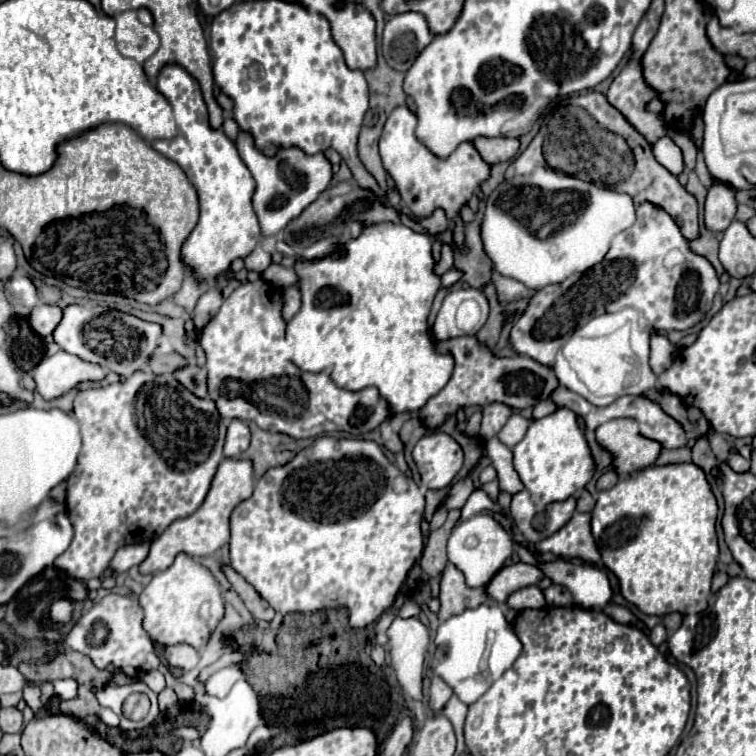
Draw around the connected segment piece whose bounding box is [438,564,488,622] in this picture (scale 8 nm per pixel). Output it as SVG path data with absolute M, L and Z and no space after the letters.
M446 564L442 582L440 582L440 602L442 602L442 606L438 612L438 620L444 622L450 616L462 614L468 608L486 604L488 596L484 594L484 586L482 588L466 586L464 574L456 566Z

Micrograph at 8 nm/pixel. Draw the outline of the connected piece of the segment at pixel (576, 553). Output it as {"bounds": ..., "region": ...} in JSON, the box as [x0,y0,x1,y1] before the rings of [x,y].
{"bounds":[529,512,600,566],"region":[[[576,512],[568,524],[546,540],[529,547],[537,553],[552,552],[555,556],[570,560],[577,558],[588,566],[600,566],[600,552],[590,532],[590,514]]]}

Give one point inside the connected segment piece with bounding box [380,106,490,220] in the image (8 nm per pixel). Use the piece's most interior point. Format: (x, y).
(425, 182)

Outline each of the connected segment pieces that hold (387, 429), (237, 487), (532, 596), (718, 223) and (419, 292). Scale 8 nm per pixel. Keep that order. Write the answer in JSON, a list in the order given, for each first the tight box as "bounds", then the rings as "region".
[{"bounds":[380,420,404,454],"region":[[[392,420],[384,422],[384,424],[380,426],[380,432],[382,432],[382,442],[384,442],[384,446],[386,446],[392,454],[396,454],[396,452],[402,452],[402,450],[404,450],[404,446],[402,446],[402,442],[400,442],[398,434],[396,434],[396,432],[394,432],[394,428],[392,428]]]},{"bounds":[138,458,254,574],"region":[[[226,458],[226,460],[222,460],[220,466],[218,466],[218,470],[216,470],[216,476],[214,476],[214,480],[210,484],[210,490],[206,494],[206,500],[202,502],[202,506],[194,514],[190,514],[190,516],[186,516],[182,520],[172,522],[162,532],[162,536],[158,536],[152,542],[146,560],[138,564],[140,574],[154,574],[158,570],[166,570],[174,562],[176,554],[180,554],[180,552],[186,552],[188,556],[210,556],[218,548],[222,548],[230,540],[228,520],[230,520],[232,510],[240,502],[244,502],[246,498],[252,496],[252,488],[254,488],[252,462],[238,460],[238,458]]]},{"bounds":[506,584,546,610],"region":[[[532,584],[532,586],[526,586],[526,588],[512,592],[508,596],[506,604],[512,610],[526,610],[526,608],[544,608],[546,600],[544,600],[542,590],[536,584]]]},{"bounds":[704,180,736,232],"region":[[[714,180],[714,184],[708,188],[706,202],[704,202],[704,222],[706,228],[712,232],[726,230],[728,224],[736,216],[736,194],[734,188]]]},{"bounds":[286,222,454,414],"region":[[[390,222],[362,228],[362,234],[358,238],[350,238],[346,242],[346,256],[344,258],[330,256],[330,258],[316,260],[316,262],[298,262],[294,266],[294,270],[300,276],[302,308],[286,326],[288,342],[296,344],[294,354],[292,354],[292,362],[304,372],[322,372],[322,370],[326,370],[330,374],[330,378],[334,380],[334,384],[338,384],[340,388],[346,388],[346,390],[362,390],[366,386],[376,386],[380,390],[380,394],[384,394],[384,398],[390,402],[390,408],[392,408],[394,414],[406,414],[406,412],[420,410],[420,406],[424,406],[424,402],[430,396],[434,396],[436,392],[440,392],[446,386],[446,382],[448,382],[448,378],[452,376],[452,370],[454,370],[454,358],[450,354],[438,354],[434,350],[434,340],[428,334],[430,306],[432,306],[432,300],[434,300],[434,296],[440,288],[440,278],[434,276],[434,265],[430,236],[418,234],[418,232],[414,232],[414,230],[410,230],[402,224],[390,224]]]}]

